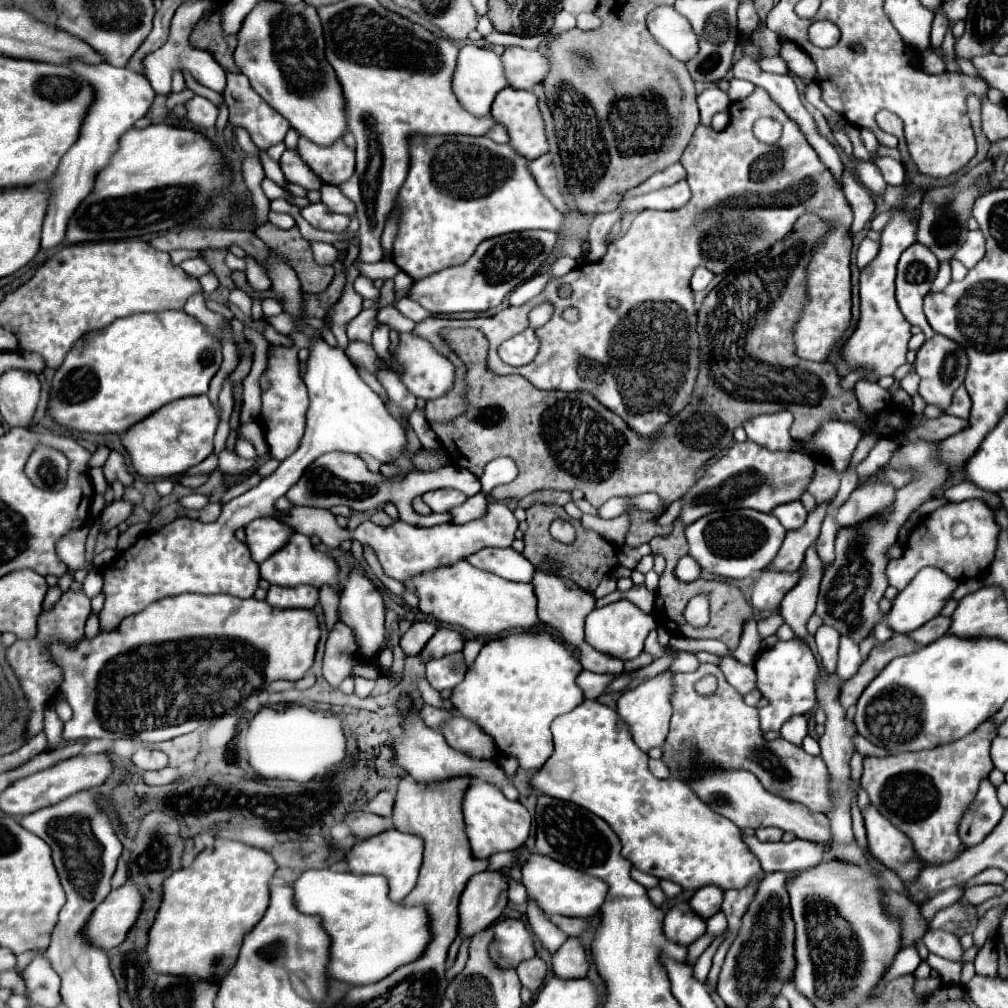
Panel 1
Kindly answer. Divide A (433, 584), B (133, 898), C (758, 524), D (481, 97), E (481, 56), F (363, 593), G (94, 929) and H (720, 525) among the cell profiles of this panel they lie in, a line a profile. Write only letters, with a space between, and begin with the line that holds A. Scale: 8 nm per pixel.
A
B G
C H
D E
F

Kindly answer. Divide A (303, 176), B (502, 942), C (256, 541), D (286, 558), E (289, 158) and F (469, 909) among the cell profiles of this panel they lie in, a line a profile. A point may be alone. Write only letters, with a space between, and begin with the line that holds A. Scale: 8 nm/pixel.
A E
B
C
D
F

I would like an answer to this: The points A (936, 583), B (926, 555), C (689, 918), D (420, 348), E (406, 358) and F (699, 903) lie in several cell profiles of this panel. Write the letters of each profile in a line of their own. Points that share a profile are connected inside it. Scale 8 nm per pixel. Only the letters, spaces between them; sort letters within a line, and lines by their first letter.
A
B
C
D E
F

